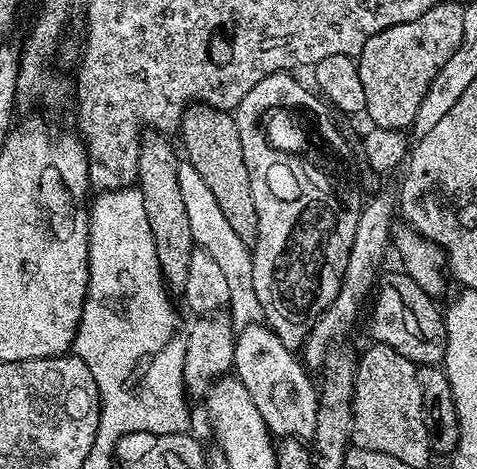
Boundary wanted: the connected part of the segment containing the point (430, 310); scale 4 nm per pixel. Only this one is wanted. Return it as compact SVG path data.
M382 273L376 283L377 303L369 314L369 330L380 345L395 348L399 356L407 356L407 360L418 366L436 366L445 356L445 320L442 311L439 306L437 310L433 303L436 302L434 295L423 292L423 288L419 288L409 274L396 273Z

